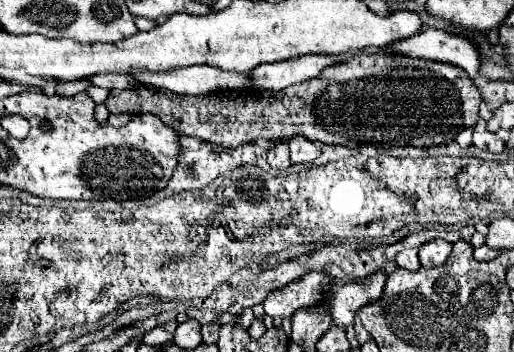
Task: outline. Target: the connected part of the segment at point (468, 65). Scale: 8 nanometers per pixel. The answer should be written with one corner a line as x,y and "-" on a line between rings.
422,30
412,38
404,38
404,42
394,42
384,48
386,54
404,54
408,58
422,58
434,62
450,62
460,66
474,80
480,70
480,54
476,46
456,34
448,34
444,30

